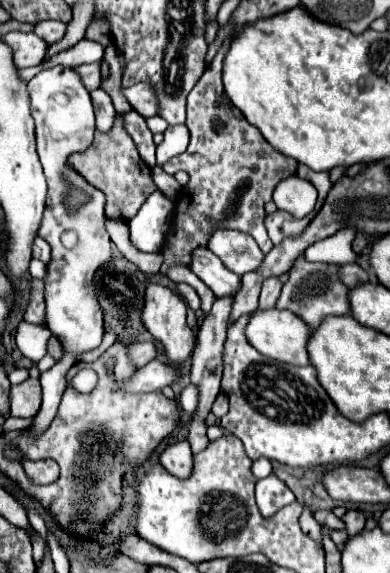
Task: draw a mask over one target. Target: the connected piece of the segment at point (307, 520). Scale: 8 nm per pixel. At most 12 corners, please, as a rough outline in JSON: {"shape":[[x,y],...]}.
{"shape":[[306,504],[300,516],[304,534],[320,542],[320,524]]}

